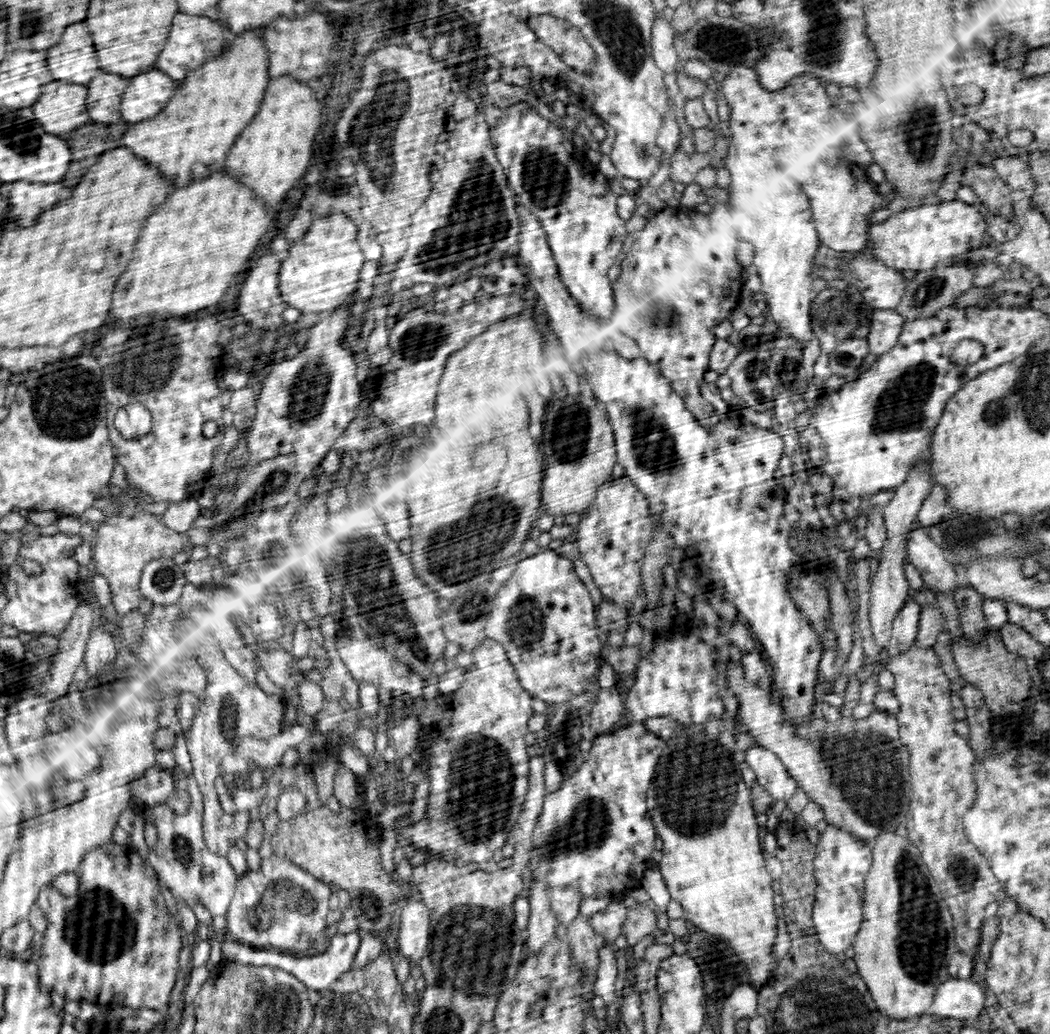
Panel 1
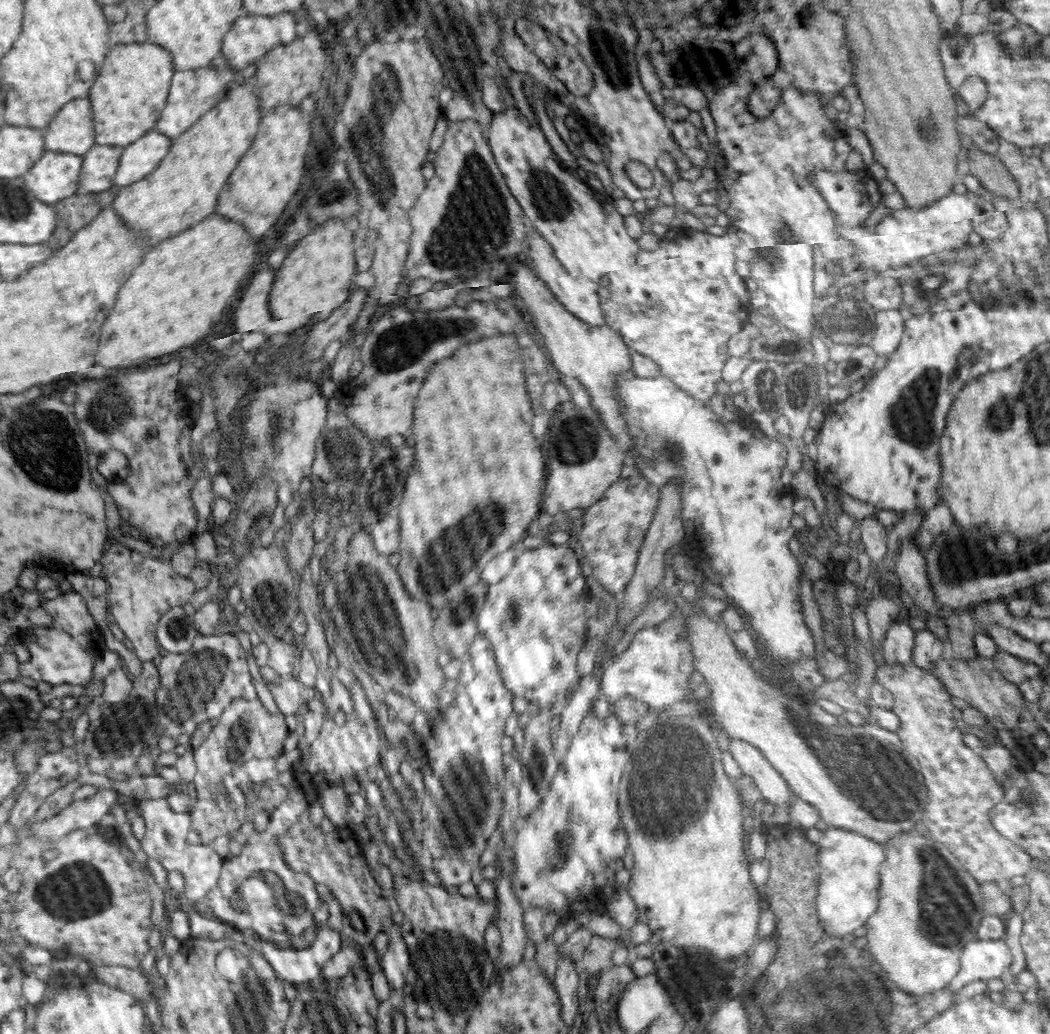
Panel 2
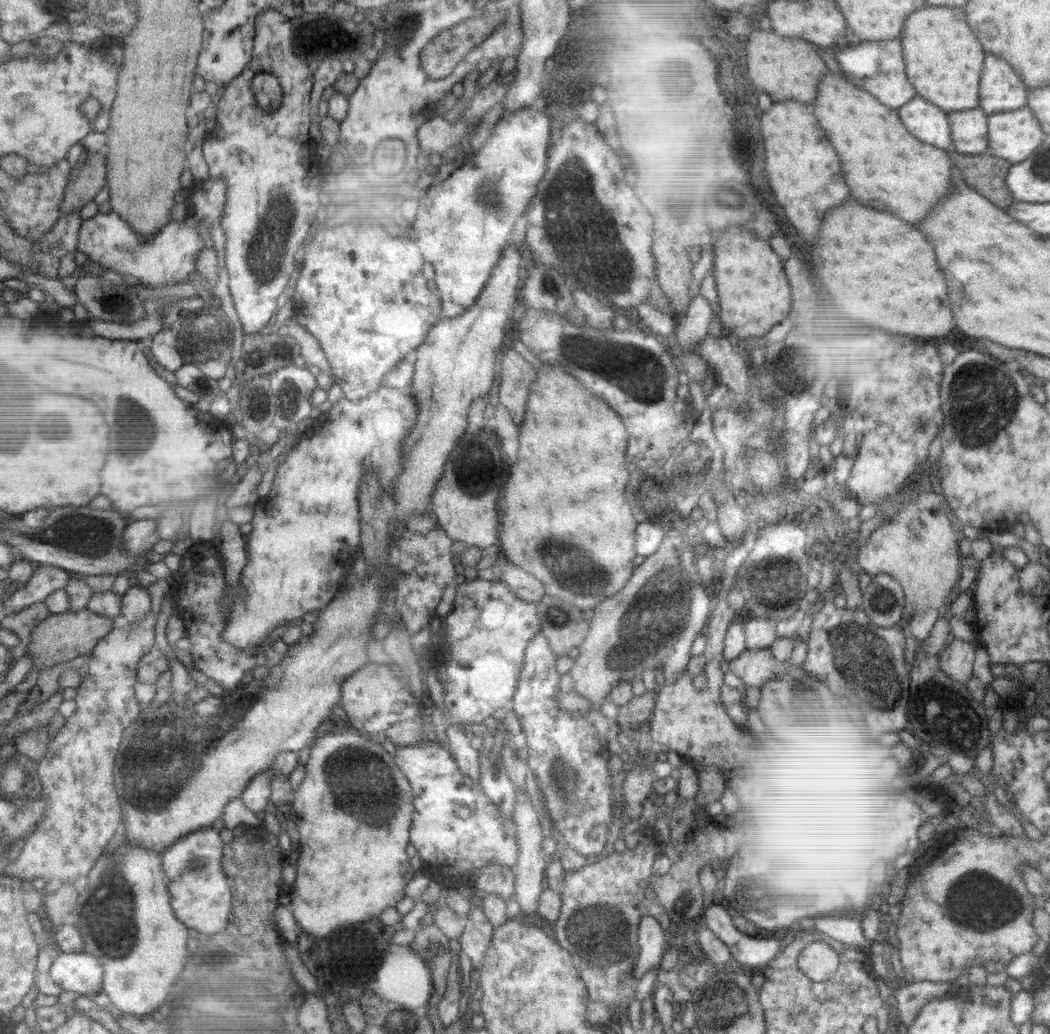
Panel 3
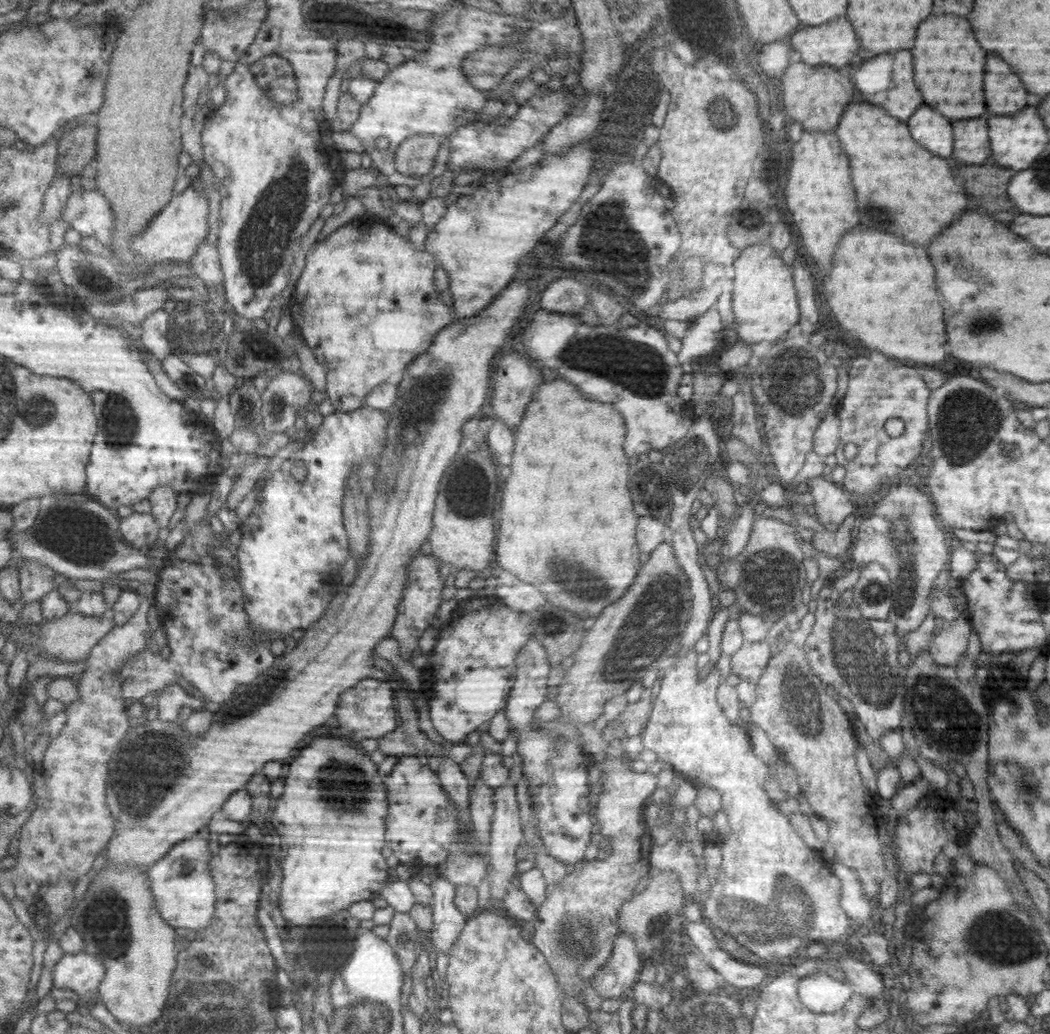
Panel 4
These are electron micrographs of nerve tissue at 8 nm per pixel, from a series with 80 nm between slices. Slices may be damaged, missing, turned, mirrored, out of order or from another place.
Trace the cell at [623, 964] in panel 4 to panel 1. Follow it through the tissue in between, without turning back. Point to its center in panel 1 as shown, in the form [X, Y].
[412, 934]

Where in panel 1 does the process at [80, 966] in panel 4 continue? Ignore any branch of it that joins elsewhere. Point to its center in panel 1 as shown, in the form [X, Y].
[962, 1000]

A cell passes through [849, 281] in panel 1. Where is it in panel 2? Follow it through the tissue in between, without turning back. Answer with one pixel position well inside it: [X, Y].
[881, 293]

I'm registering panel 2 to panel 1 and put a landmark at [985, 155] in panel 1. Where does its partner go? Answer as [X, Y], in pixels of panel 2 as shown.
[990, 147]

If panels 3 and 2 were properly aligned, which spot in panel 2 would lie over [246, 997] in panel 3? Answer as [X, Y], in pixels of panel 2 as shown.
[805, 999]

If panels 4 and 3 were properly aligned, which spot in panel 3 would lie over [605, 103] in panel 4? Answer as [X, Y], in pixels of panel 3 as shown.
[547, 71]

